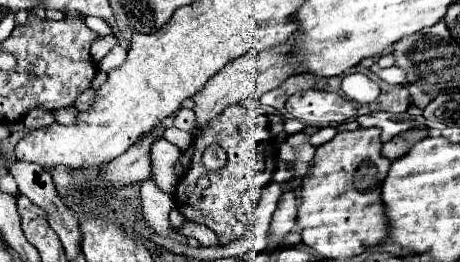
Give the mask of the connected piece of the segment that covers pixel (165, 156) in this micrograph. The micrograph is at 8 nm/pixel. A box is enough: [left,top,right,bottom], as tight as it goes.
[150,137,182,195]

